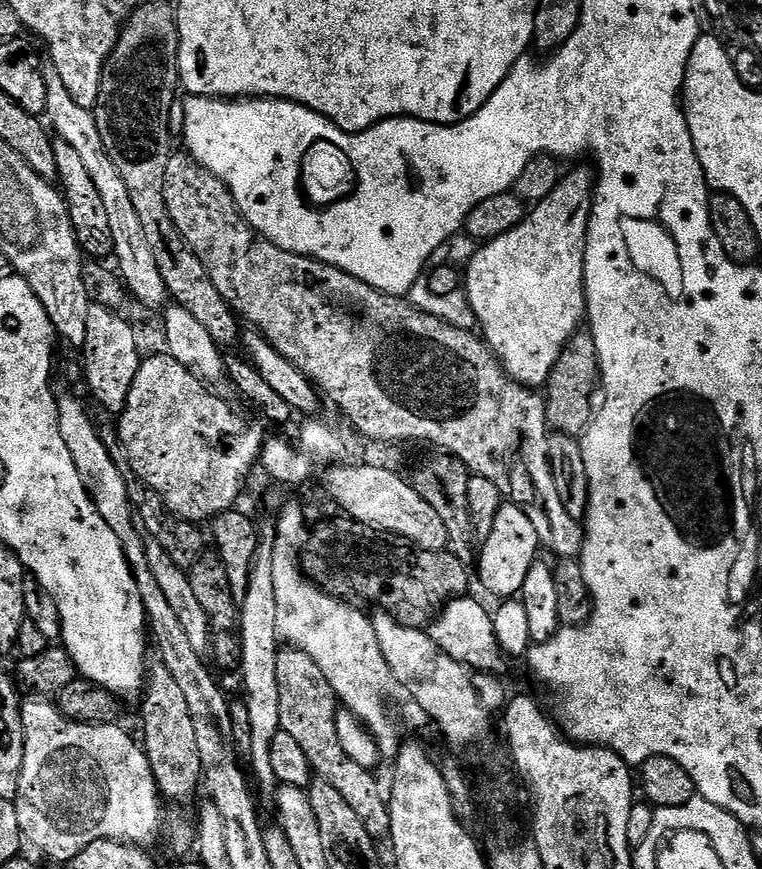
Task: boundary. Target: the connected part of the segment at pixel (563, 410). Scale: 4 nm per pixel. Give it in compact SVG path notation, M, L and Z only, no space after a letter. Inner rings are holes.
M581 330L573 336L572 341L564 347L564 352L554 370L550 374L546 385L546 403L548 405L548 422L555 431L564 432L567 436L579 437L587 432L588 425L594 419L594 407L592 408L592 395L596 392L596 383L601 383L600 375L600 359L598 358L598 350L594 346L594 338L591 331Z

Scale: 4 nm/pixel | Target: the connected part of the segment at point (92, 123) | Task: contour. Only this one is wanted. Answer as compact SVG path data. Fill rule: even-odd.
M51 66L45 67L44 77L48 95L47 123L59 139L70 142L70 146L74 146L74 150L86 165L86 170L90 170L90 178L94 178L94 186L98 186L98 194L102 197L102 203L106 205L106 214L110 217L110 230L114 234L114 246L112 247L114 260L120 263L118 271L125 285L135 299L136 296L140 299L138 301L144 308L148 310L163 309L170 300L168 287L166 282L162 282L162 273L158 271L158 262L154 262L150 242L146 242L146 233L142 231L142 222L134 210L130 190L126 190L126 182L106 150L93 109L78 106L78 102L74 102L74 98L70 98L70 90L66 90L62 78L58 75L58 70L54 70Z

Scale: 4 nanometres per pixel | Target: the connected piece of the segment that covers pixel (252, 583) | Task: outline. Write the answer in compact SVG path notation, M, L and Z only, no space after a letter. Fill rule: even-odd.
M268 554L257 555L249 576L249 589L240 604L238 635L242 646L242 662L239 671L244 672L243 702L249 710L250 734L247 743L252 743L252 772L260 783L260 792L269 798L275 797L278 781L274 774L274 761L270 750L274 738L280 732L282 710L278 699L278 654L282 647L278 630L278 601L274 598L274 570L272 558Z

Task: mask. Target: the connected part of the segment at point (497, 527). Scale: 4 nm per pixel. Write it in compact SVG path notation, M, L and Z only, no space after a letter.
M511 502L501 503L498 510L498 518L494 520L494 530L490 530L488 536L483 537L482 544L484 549L479 549L478 560L480 556L480 580L484 583L484 588L488 592L493 592L499 598L516 598L519 597L522 586L526 582L526 574L530 574L530 566L538 559L538 553L542 545L538 538L538 533L534 531L534 525L530 523L530 518L518 507Z

